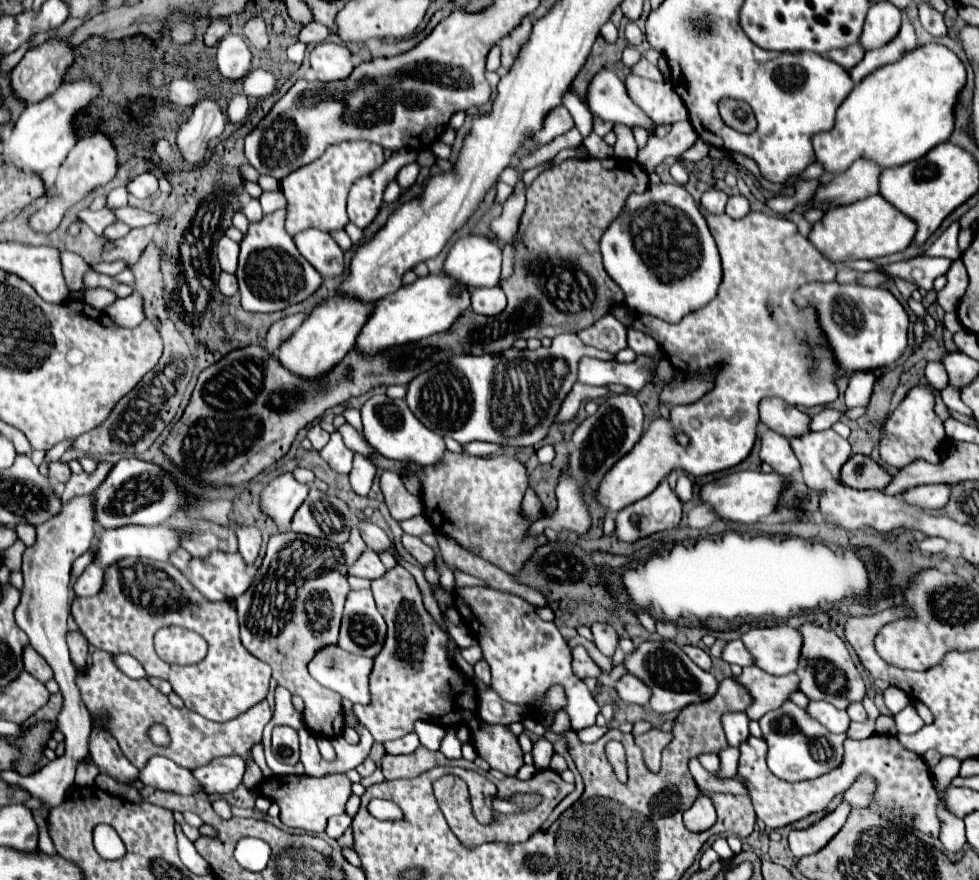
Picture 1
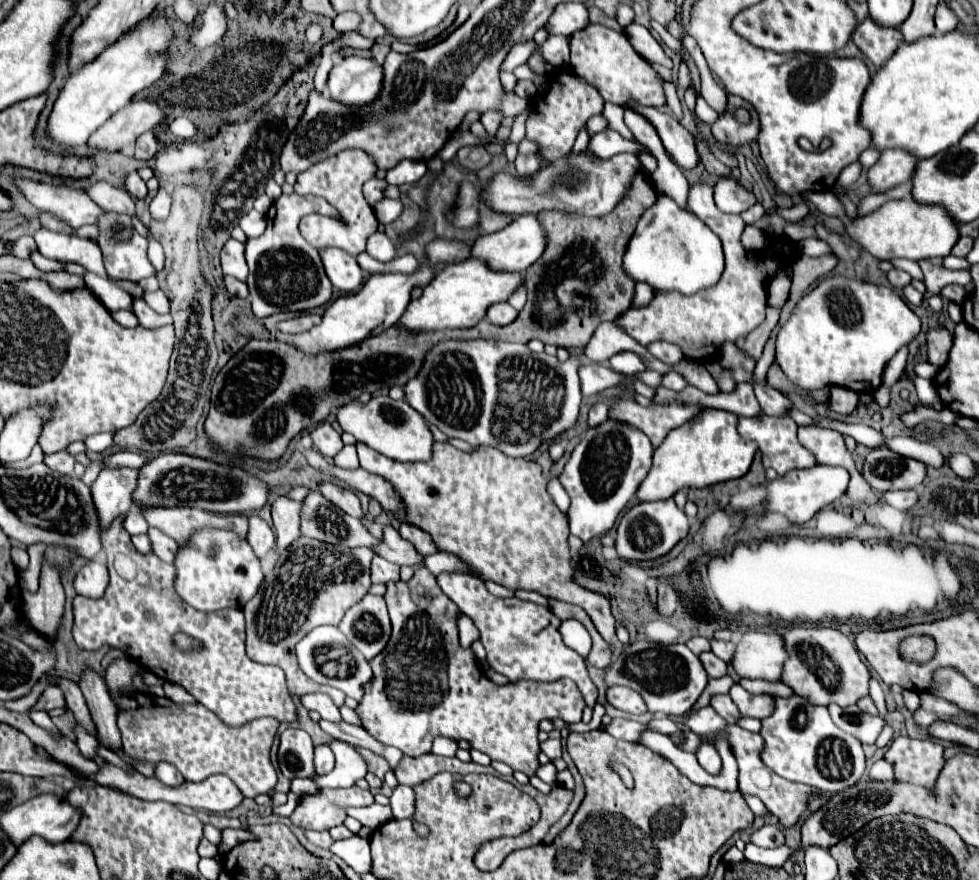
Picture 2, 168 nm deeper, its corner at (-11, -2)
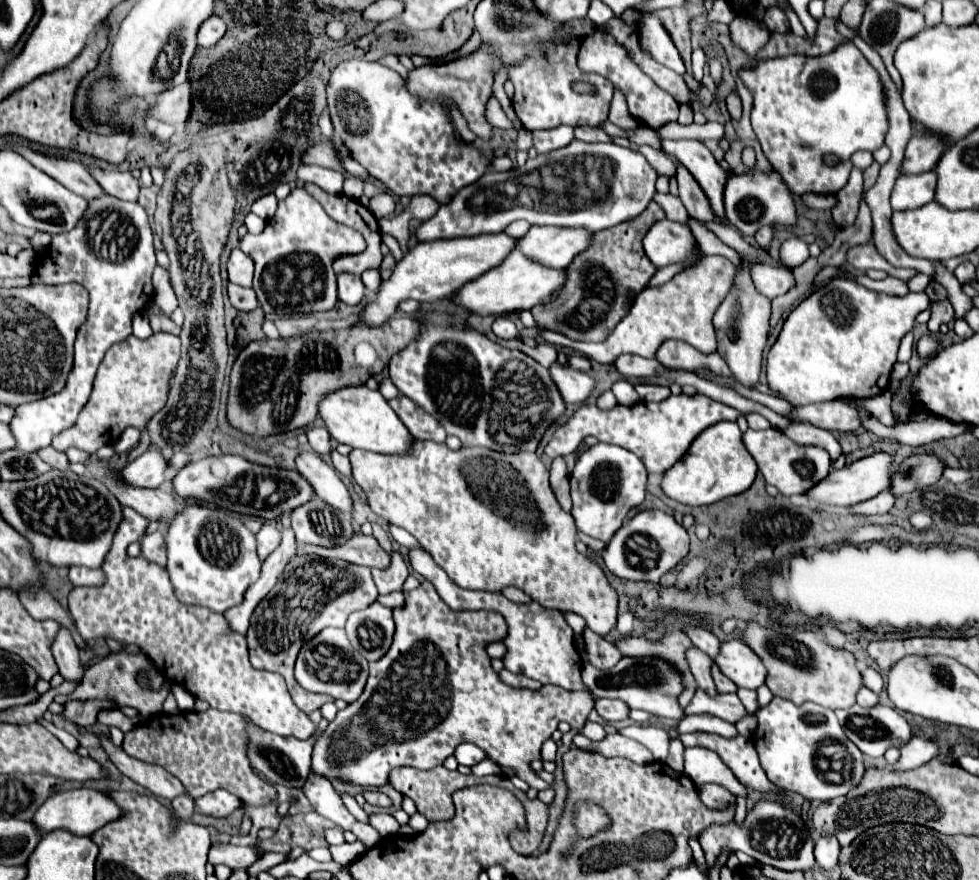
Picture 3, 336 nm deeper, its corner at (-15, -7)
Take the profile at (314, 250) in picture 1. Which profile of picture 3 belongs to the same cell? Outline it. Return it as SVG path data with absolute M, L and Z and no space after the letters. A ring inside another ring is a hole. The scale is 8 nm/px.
M339 275L339 299L347 305L359 305L365 295L365 285L357 275Z

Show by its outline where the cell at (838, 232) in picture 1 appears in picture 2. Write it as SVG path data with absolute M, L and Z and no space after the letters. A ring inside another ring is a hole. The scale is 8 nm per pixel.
M806 192L804 198L815 204L823 214L835 216L843 222L847 236L859 244L861 250L869 252L871 256L879 260L893 260L893 258L909 258L909 260L923 260L923 258L943 258L951 252L955 246L959 232L953 222L953 218L941 208L941 206L923 206L913 202L911 198L907 200L889 200L875 212L861 216L861 218L851 218L845 210L845 206L839 202L839 198L831 192Z

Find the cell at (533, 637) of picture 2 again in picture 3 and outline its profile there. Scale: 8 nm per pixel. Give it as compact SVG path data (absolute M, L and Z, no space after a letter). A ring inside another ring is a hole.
M423 547L409 549L407 559L409 559L411 569L415 573L419 573L421 577L425 577L435 587L439 597L451 609L455 609L455 611L459 611L459 609L469 609L469 611L489 609L489 611L501 613L507 619L509 635L507 635L507 641L503 641L507 647L507 655L503 659L505 669L509 669L513 673L521 673L529 679L535 679L541 685L557 685L557 687L563 687L567 691L585 689L583 681L581 681L581 657L579 657L579 651L575 649L573 631L567 625L563 611L545 609L535 601L531 601L529 605L517 605L517 603L509 601L507 597L503 597L499 591L491 593L491 591L461 589L455 583L451 583L447 573L431 559L431 555Z

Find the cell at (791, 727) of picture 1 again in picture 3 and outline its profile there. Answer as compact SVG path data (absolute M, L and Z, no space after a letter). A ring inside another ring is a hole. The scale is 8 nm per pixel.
M773 697L769 705L757 711L757 719L759 725L751 739L767 779L777 787L797 791L807 801L827 801L847 795L851 787L859 785L865 771L863 753L847 739L831 709L815 703L799 707L787 699Z

